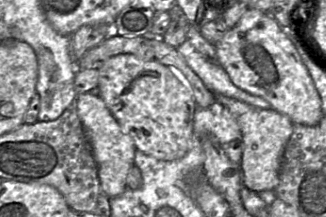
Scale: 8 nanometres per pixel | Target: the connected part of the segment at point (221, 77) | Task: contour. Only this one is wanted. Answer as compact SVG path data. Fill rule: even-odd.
M188 40L179 45L177 51L214 94L227 96L261 109L271 108L265 99L237 87L219 64L211 62L199 53Z

